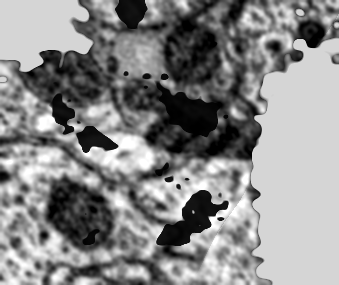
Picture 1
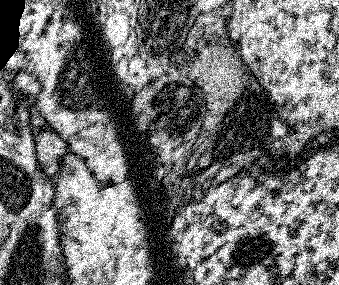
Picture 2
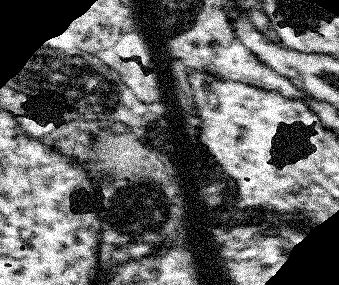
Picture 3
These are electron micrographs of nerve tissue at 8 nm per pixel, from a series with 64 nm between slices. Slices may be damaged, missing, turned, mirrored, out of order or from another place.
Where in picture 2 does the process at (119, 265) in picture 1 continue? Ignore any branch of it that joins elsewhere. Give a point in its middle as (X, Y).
(49, 147)

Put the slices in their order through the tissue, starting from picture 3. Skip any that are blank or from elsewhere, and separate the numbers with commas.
3, 2, 1

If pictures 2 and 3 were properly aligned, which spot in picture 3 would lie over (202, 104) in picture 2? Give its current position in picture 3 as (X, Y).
(158, 153)

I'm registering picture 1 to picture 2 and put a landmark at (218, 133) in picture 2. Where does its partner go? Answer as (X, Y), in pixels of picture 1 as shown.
(182, 76)

